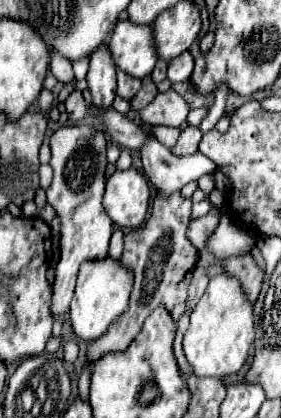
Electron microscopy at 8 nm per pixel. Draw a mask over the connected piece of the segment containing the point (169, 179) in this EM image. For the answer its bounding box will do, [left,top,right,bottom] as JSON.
[141,138,217,196]

